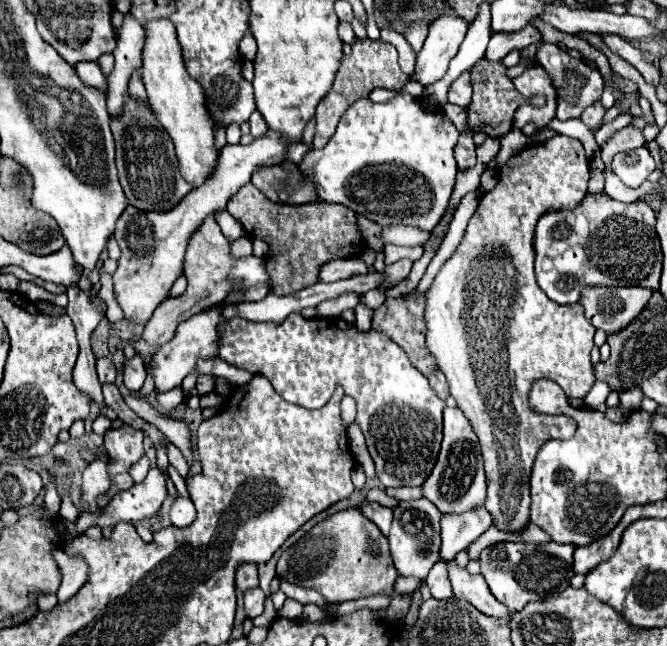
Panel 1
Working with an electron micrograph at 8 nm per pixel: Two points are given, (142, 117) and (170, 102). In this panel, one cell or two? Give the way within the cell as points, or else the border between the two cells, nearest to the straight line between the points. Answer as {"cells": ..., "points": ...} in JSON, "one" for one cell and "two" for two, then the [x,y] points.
{"cells":"two","points":[[146,103],[149,104],[152,111],[156,114],[157,122],[163,125],[163,130],[172,138],[180,173],[189,183]]}

